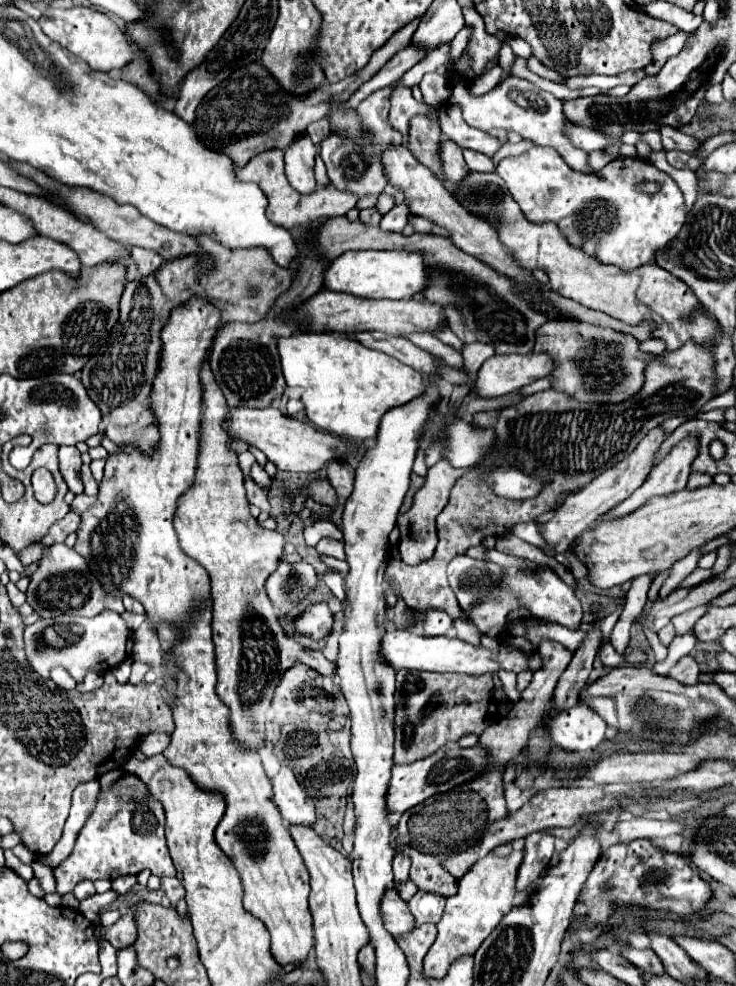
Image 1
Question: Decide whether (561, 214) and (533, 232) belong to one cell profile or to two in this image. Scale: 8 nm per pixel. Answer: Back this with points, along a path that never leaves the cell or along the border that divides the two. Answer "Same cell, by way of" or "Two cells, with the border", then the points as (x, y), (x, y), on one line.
Two cells, with the border (507, 185), (509, 193), (519, 204), (521, 211), (529, 221), (533, 223), (546, 223), (549, 221), (556, 223), (569, 243), (597, 256)

